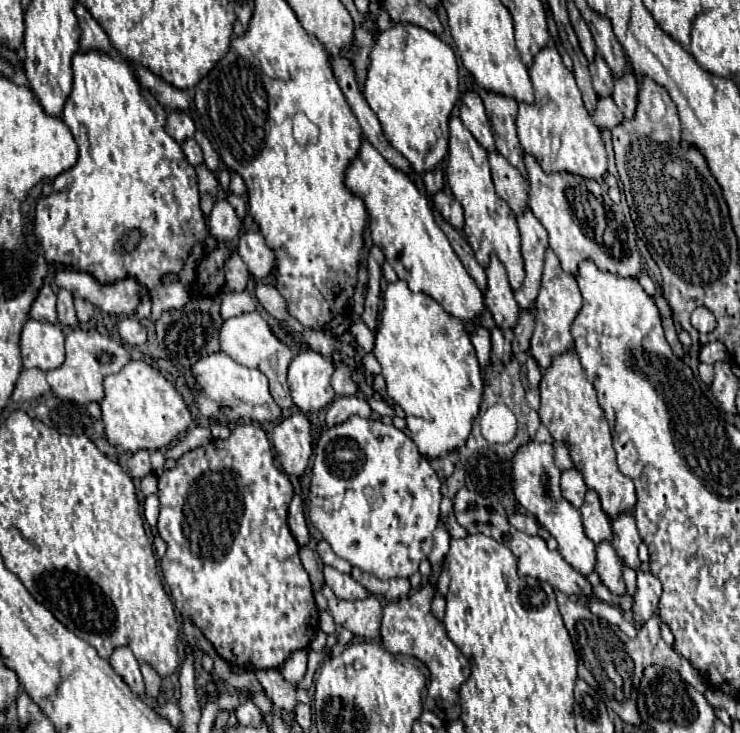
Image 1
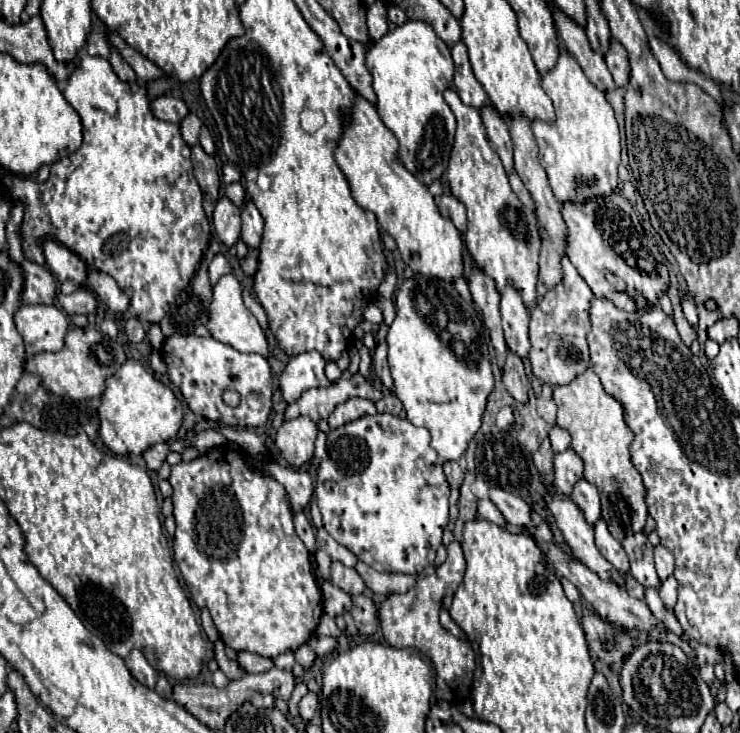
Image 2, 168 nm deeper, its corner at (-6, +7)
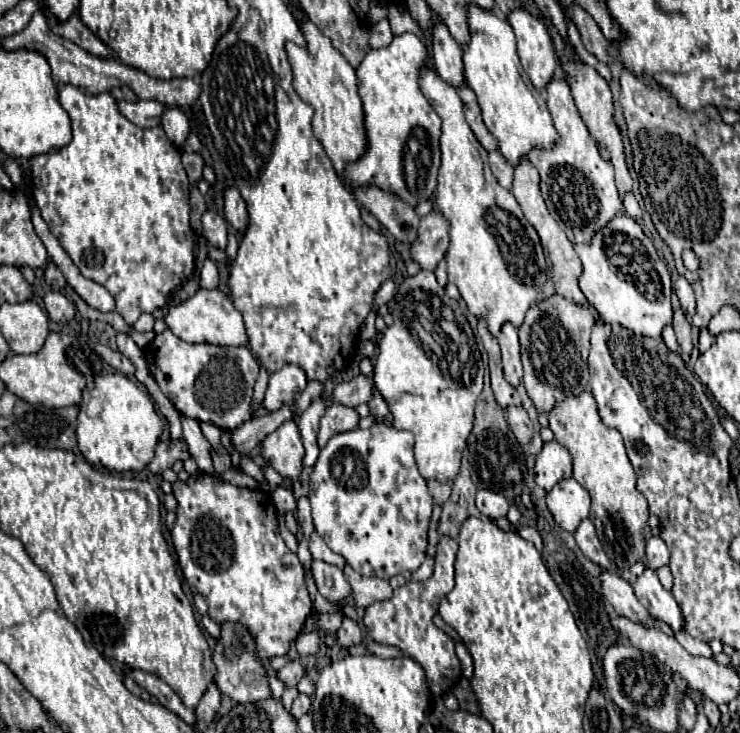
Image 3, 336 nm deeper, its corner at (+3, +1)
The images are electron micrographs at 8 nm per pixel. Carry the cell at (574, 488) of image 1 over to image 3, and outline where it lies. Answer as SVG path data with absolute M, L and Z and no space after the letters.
M556 440L544 442L544 448L536 456L536 484L544 490L550 490L564 478L572 476L572 456Z

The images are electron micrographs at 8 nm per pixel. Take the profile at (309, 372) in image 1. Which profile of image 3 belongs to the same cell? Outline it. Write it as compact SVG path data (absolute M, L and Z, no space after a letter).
M286 364L278 372L270 374L262 406L268 412L276 412L282 406L292 404L300 396L300 392L306 388L306 382L308 382L306 374L300 366Z

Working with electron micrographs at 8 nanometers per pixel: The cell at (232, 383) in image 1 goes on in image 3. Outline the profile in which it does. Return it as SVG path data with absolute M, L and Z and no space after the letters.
M164 330L144 348L144 356L152 378L180 414L194 418L198 422L210 422L222 430L234 430L254 416L250 410L250 402L252 402L254 382L260 372L260 364L246 346L232 348L232 346L214 346L214 344L188 344L176 338L172 332Z

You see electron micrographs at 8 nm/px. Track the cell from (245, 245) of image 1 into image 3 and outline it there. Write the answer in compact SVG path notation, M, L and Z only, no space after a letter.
M228 188L224 192L224 214L234 230L244 232L248 224L248 210L246 210L246 202L242 200L238 188Z

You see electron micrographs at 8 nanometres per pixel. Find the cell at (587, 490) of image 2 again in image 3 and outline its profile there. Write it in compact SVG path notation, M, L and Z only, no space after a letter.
M574 478L560 480L550 492L546 492L546 502L556 524L566 532L574 532L590 512L590 494Z

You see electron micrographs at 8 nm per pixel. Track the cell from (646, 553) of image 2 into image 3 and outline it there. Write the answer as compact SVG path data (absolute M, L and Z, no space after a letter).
M646 568L642 576L632 584L636 598L650 610L650 614L662 622L666 622L674 632L684 630L684 616L680 606L676 604L672 592L664 590L656 572Z

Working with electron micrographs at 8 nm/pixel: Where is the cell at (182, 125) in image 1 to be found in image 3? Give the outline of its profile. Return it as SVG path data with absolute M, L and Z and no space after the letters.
M118 100L118 110L136 126L140 128L152 128L160 124L160 116L164 112L164 106L156 100L138 100L138 102L126 102Z

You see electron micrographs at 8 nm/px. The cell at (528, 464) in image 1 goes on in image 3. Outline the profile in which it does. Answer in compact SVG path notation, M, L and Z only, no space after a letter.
M604 572L600 576L600 586L602 586L604 598L614 606L618 616L626 616L628 620L634 620L636 624L642 624L646 628L654 628L654 618L638 602L632 586L622 576L618 576L614 572Z

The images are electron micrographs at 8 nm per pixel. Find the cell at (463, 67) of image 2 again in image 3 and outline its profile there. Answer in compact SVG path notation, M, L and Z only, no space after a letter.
M436 22L432 28L432 60L436 72L452 86L460 86L464 82L464 64L462 64L462 48L452 38L448 28L442 22Z

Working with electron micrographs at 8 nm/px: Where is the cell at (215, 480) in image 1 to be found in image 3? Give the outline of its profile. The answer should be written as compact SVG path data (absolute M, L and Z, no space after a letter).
M198 474L192 486L176 482L172 484L172 490L178 500L178 518L172 528L172 542L190 590L206 598L208 614L214 622L222 624L224 620L230 620L248 626L252 636L256 636L258 656L262 660L288 654L290 642L296 640L302 624L312 612L312 602L308 598L302 564L278 534L276 508L270 494L238 488L228 482L216 482L210 474Z

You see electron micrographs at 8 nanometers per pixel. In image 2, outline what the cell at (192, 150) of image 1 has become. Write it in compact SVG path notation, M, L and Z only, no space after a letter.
M189 114L187 118L181 120L179 124L181 128L181 134L183 134L183 140L189 144L189 146L195 146L199 144L199 128L201 128L201 122L195 114Z

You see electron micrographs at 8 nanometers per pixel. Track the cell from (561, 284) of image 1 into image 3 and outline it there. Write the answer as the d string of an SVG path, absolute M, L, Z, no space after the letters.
M550 296L526 312L524 324L518 328L524 364L524 386L538 412L550 412L558 402L568 396L578 396L588 388L588 350L590 350L590 330L594 326L594 312L588 306L578 306L568 302L564 296Z

